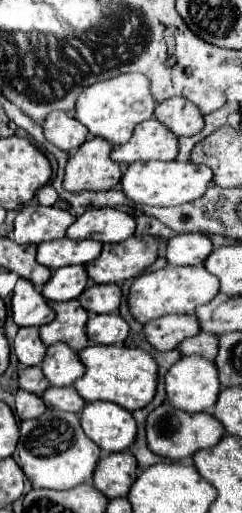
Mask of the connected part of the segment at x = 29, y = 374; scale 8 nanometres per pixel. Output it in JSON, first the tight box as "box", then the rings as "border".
{"box":[19,366,49,394],"border":[[[31,366],[31,368],[23,368],[19,372],[19,388],[21,390],[27,390],[27,392],[33,392],[33,394],[43,394],[47,390],[49,382],[47,378],[43,376],[41,368],[39,366]]]}

